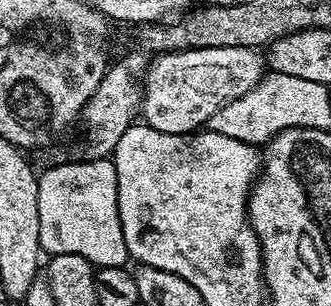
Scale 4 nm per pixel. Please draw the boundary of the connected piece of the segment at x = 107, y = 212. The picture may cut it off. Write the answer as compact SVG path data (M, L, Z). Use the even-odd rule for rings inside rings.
M113 159L77 161L39 173L40 249L50 256L84 256L96 268L125 267L130 257L120 226L118 177Z

